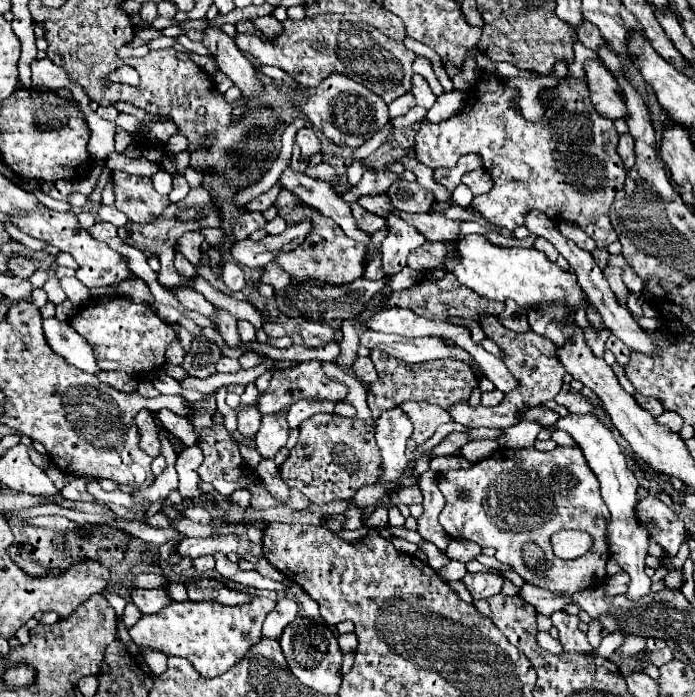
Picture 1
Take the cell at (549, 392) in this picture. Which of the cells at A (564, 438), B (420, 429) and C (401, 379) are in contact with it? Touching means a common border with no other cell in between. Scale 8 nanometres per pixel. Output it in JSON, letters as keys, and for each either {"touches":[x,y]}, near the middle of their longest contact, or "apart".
{"A":"apart","B":{"touches":[450,415]},"C":{"touches":[457,405]}}

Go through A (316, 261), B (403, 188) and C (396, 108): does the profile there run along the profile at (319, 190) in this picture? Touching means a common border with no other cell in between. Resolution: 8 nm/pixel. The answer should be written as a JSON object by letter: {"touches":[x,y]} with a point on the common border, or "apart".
{"A":{"touches":[325,215]},"B":"apart","C":"apart"}

